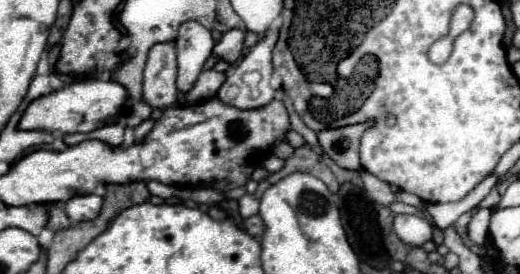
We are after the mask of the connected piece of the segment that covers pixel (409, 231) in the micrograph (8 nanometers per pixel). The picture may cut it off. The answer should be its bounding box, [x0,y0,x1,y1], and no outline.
[395,214,431,246]

